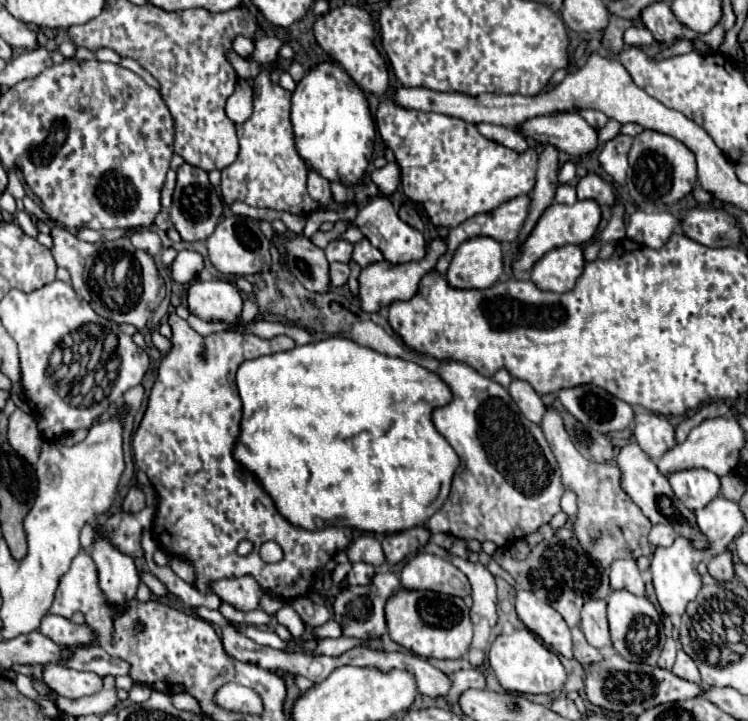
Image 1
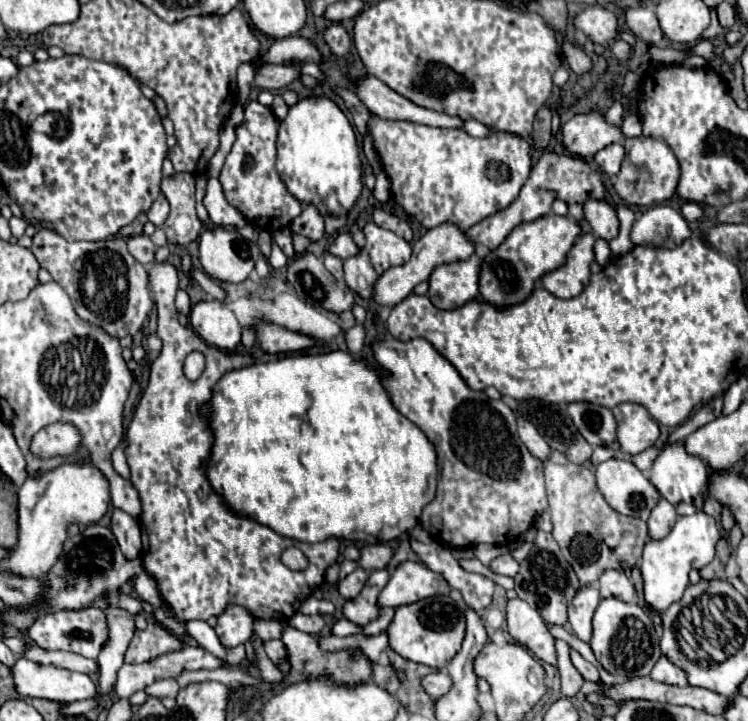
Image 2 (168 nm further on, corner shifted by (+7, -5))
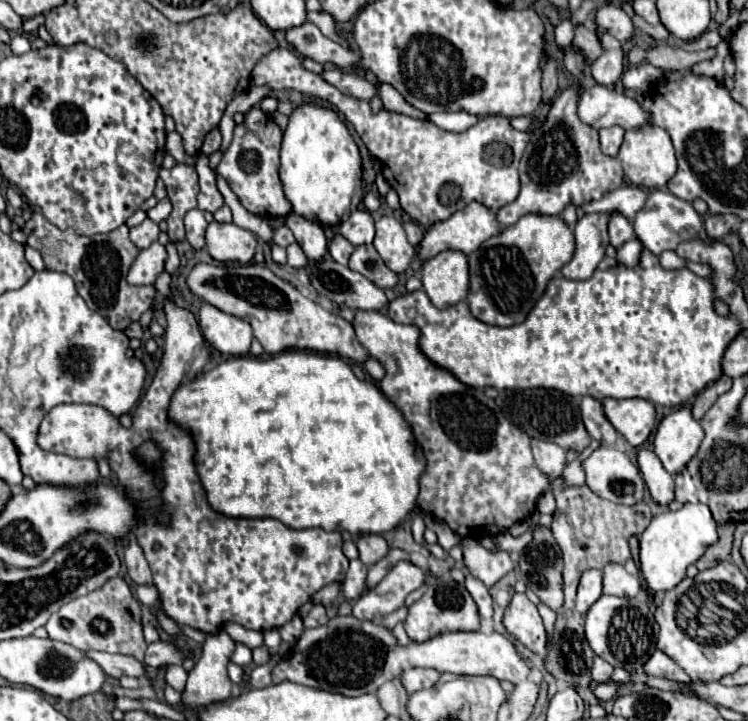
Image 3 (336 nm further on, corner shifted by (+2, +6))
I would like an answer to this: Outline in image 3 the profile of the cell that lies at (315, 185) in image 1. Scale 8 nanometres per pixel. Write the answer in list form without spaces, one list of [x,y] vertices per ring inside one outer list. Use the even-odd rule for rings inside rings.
[[[290,213],[286,217],[286,225],[292,229],[296,241],[302,245],[302,249],[310,261],[318,261],[326,255],[328,245],[326,245],[326,235],[324,235],[324,229],[320,223],[304,219],[296,213]]]

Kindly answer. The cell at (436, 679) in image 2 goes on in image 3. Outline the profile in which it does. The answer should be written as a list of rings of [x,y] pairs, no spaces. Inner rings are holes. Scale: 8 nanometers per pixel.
[[[408,669],[402,673],[402,683],[406,687],[408,693],[414,693],[414,691],[420,691],[420,689],[428,689],[428,687],[434,687],[438,683],[438,677],[440,673],[436,669]]]

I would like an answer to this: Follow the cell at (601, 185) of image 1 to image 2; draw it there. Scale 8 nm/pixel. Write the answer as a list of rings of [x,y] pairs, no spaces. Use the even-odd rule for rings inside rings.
[[[589,200],[583,204],[583,210],[585,210],[585,220],[591,224],[595,236],[599,236],[607,242],[617,238],[619,220],[617,220],[617,214],[615,214],[611,204]]]

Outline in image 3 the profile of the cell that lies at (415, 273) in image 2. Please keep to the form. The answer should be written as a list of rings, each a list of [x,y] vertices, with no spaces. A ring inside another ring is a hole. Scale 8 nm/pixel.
[[[472,201],[468,203],[464,209],[456,211],[454,215],[450,215],[448,219],[444,221],[436,221],[426,233],[424,233],[424,239],[418,243],[416,247],[416,253],[418,257],[422,259],[422,263],[426,263],[428,259],[436,257],[440,251],[448,251],[448,249],[456,249],[456,251],[462,251],[466,255],[474,253],[486,239],[494,237],[498,233],[498,221],[494,217],[494,211],[490,211],[488,207]]]

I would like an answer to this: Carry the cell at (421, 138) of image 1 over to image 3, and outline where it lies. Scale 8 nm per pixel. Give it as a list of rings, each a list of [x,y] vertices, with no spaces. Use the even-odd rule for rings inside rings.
[[[282,47],[270,51],[258,61],[252,71],[252,83],[268,85],[270,89],[294,89],[334,103],[356,127],[370,153],[380,161],[386,181],[400,195],[402,209],[412,221],[424,227],[448,219],[470,201],[478,201],[496,211],[518,197],[518,163],[530,143],[530,133],[516,131],[508,117],[482,117],[468,131],[450,133],[428,119],[414,119],[386,109],[374,115],[366,101],[342,95],[322,77],[316,77],[316,73],[302,69],[300,59]]]

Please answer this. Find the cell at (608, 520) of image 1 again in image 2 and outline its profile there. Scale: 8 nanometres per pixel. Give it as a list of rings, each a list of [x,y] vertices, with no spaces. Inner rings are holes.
[[[553,450],[553,456],[545,460],[545,484],[549,498],[549,512],[553,522],[553,538],[561,548],[561,554],[575,570],[581,588],[599,580],[609,568],[627,570],[641,560],[645,542],[649,540],[647,524],[633,516],[621,516],[613,512],[601,492],[597,492],[593,470],[573,464],[565,454]]]

